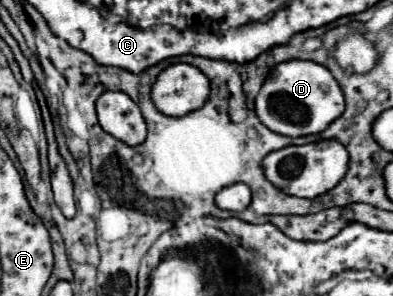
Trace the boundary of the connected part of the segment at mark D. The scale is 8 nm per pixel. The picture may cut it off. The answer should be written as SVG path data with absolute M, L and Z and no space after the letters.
M287 60L277 64L255 98L255 114L259 120L269 130L293 138L323 132L343 114L343 110L345 98L337 80L325 66L309 60Z

